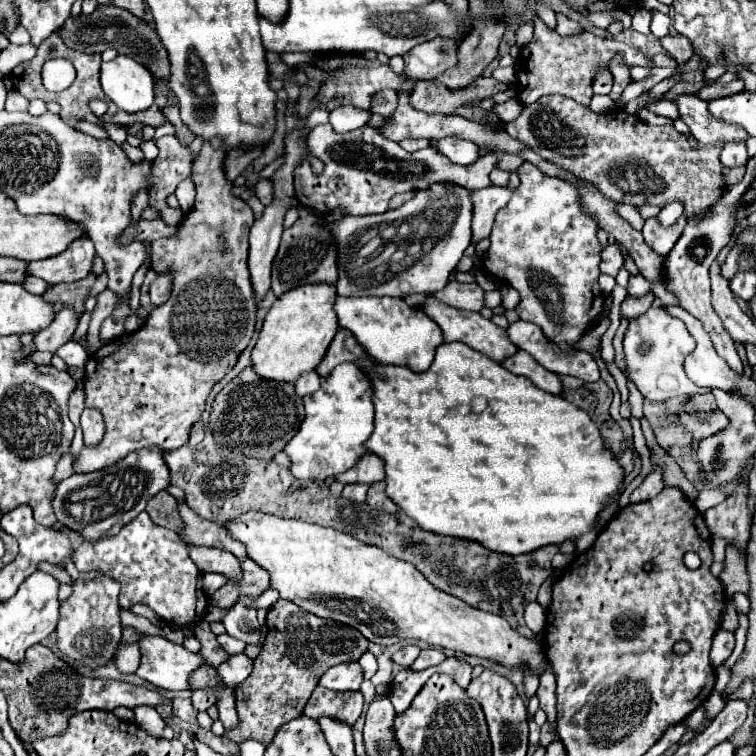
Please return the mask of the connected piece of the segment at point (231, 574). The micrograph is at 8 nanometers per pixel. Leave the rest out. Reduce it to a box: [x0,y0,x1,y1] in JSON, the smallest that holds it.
[190,545,240,579]

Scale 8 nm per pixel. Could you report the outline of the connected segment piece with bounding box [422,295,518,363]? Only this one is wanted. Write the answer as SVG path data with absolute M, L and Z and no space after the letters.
M428 295L428 299L426 299L426 303L424 303L422 309L424 309L424 313L430 319L434 319L440 325L440 329L444 331L444 341L446 343L452 343L452 341L466 343L468 347L472 347L472 349L488 355L496 363L502 363L504 359L512 357L518 351L518 347L508 339L506 329L494 325L490 319L484 319L480 313L474 313L474 311L458 311L454 307L448 307L448 305L440 303L434 295Z

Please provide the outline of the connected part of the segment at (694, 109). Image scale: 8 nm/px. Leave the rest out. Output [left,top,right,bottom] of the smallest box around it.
[676,95,748,143]

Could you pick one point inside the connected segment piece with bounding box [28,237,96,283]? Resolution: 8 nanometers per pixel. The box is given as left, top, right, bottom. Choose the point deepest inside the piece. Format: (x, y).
(75, 263)

